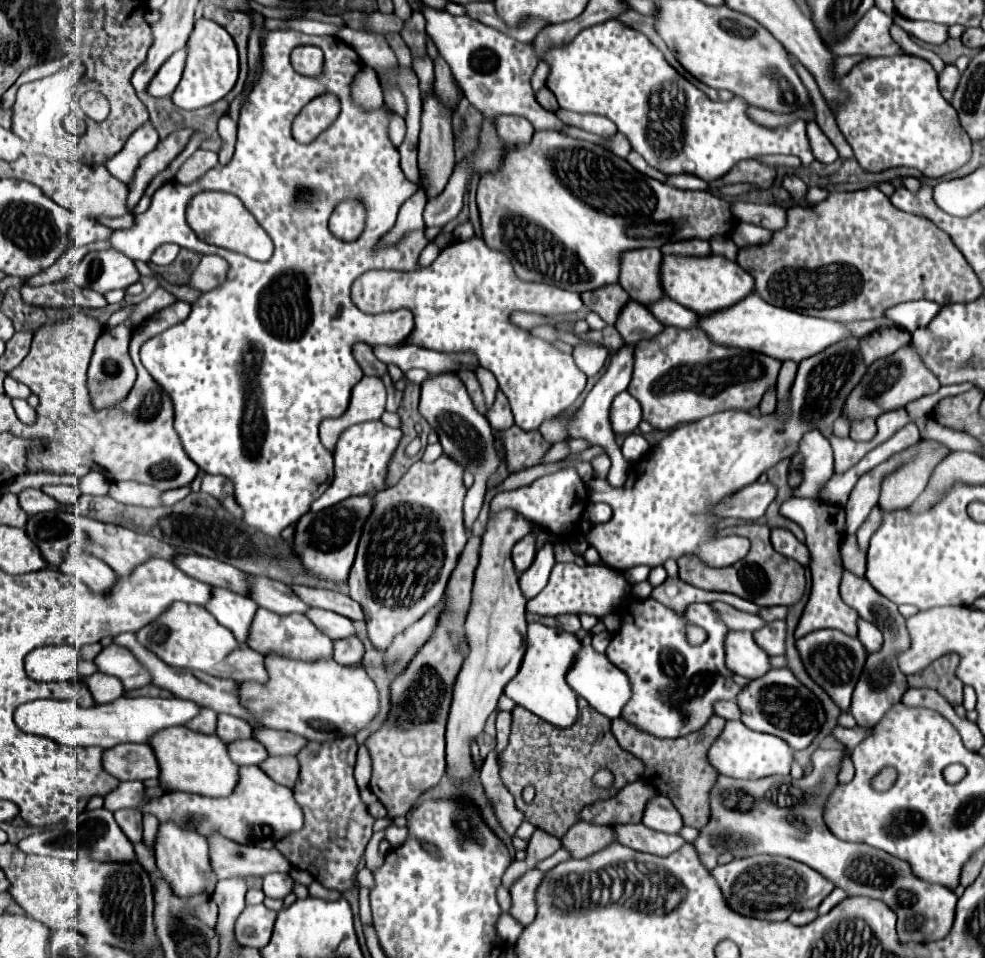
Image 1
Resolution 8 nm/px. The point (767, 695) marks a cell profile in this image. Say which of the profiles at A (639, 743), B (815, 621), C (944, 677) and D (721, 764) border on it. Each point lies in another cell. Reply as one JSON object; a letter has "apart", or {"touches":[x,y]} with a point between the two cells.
{"A":"apart","B":"apart","C":"apart","D":{"touches":[768,733]}}

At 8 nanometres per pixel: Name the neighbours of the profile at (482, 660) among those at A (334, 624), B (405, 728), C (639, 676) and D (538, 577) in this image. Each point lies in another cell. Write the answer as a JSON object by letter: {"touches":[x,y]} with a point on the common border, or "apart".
{"A":"apart","B":{"touches":[447,714]},"C":"apart","D":{"touches":[521,589]}}

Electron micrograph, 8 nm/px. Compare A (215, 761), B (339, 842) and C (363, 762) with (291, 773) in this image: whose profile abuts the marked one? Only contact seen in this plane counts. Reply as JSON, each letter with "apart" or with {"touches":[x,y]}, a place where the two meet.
{"A":"apart","B":{"touches":[299,771]},"C":"apart"}

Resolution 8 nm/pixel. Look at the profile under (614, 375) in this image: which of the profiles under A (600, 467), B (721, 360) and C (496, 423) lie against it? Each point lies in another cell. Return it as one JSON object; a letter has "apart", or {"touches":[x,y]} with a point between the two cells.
{"A":{"touches":[610,464]},"B":{"touches":[632,369]},"C":"apart"}

